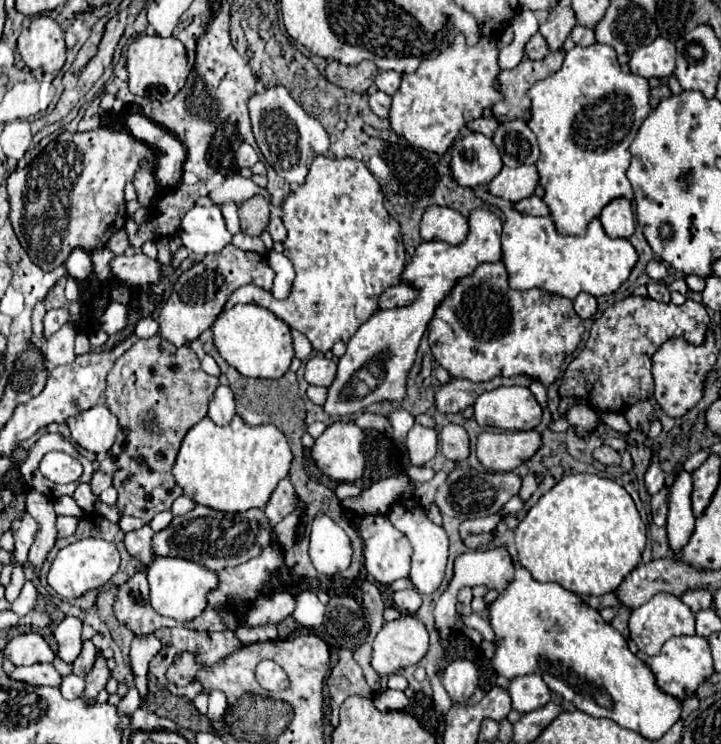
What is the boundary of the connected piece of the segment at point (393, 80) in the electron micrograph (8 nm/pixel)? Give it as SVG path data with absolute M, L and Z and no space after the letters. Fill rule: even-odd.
M389 70L389 72L379 72L379 74L377 74L377 80L375 80L377 88L379 88L381 92L385 92L385 94L393 94L393 92L399 88L399 82L401 82L401 74L397 74L397 72L393 72L393 70Z

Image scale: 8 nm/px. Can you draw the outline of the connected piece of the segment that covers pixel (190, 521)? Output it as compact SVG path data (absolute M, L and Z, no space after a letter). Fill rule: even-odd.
M197 504L195 510L175 516L173 522L155 534L153 550L157 556L181 556L195 560L211 570L223 570L239 566L261 554L265 546L273 542L273 526L269 524L263 510L247 510L241 514L225 514L213 508Z

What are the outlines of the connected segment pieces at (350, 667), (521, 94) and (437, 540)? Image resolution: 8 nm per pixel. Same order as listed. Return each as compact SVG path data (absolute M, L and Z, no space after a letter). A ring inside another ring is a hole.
M341 648L339 650L339 662L333 668L329 680L329 694L331 694L331 724L339 724L339 706L343 704L345 698L359 694L359 696L373 696L371 686L367 684L359 664L355 664L351 650Z
M565 50L549 52L543 60L523 60L513 70L503 70L499 74L499 90L503 94L503 102L497 102L493 106L495 118L503 122L511 120L523 120L529 122L531 118L531 100L529 100L529 88L553 72L557 72L563 64Z
M411 508L407 512L403 512L401 516L397 516L395 520L395 526L409 538L409 542L413 544L413 558L411 558L411 582L413 586L419 590L419 592L425 592L425 594L431 594L435 592L443 578L445 578L445 560L447 560L447 534L443 528L435 526L427 516L425 512L421 512L419 508Z

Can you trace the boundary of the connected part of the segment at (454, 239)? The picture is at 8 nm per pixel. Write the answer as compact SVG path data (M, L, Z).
M429 206L421 220L423 240L441 240L449 244L459 244L467 236L467 218L453 208Z

